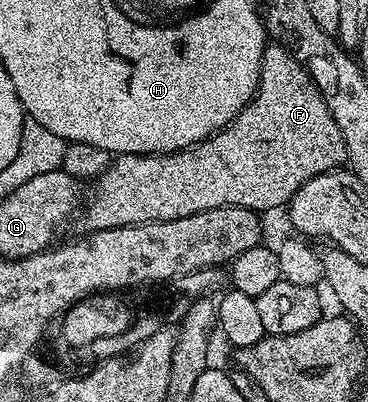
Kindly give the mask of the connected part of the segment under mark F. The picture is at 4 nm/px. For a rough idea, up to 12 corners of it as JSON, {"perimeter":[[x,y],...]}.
{"perimeter":[[263,47],[205,141],[120,154],[87,230],[287,206],[347,149],[306,65]]}

